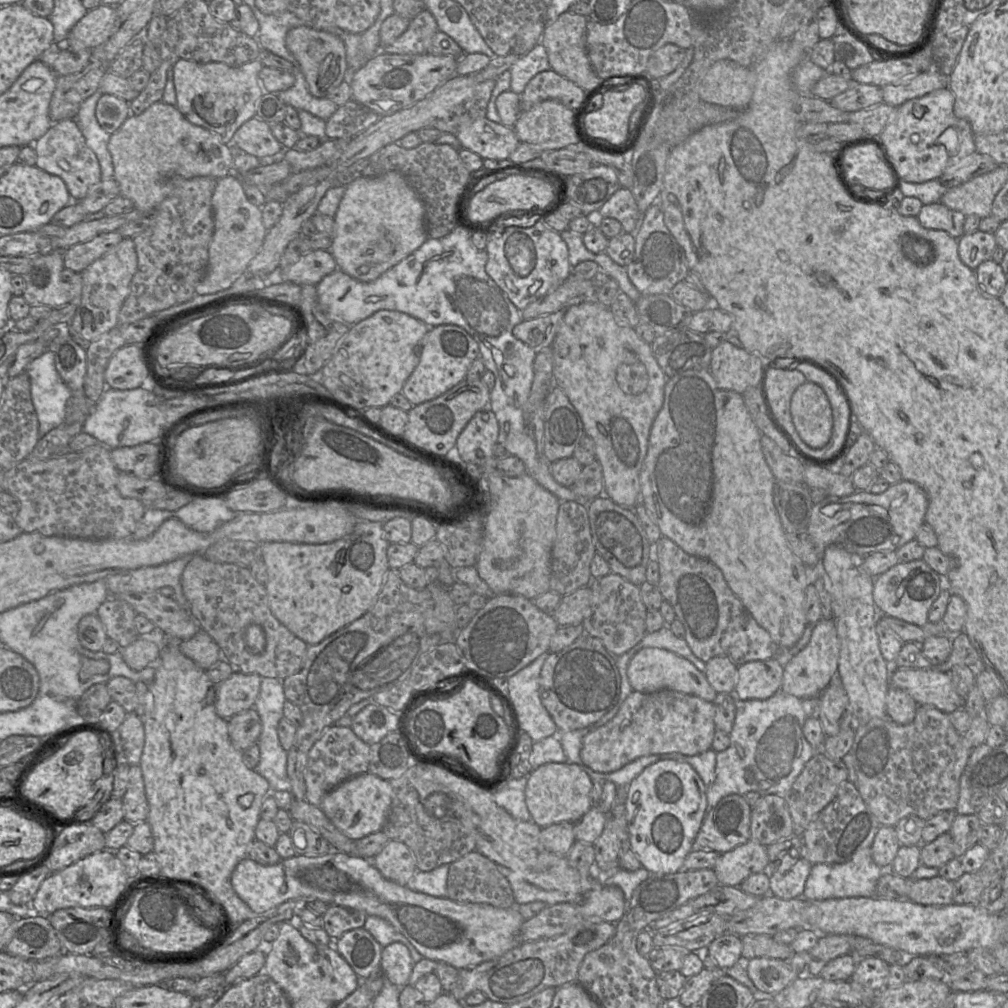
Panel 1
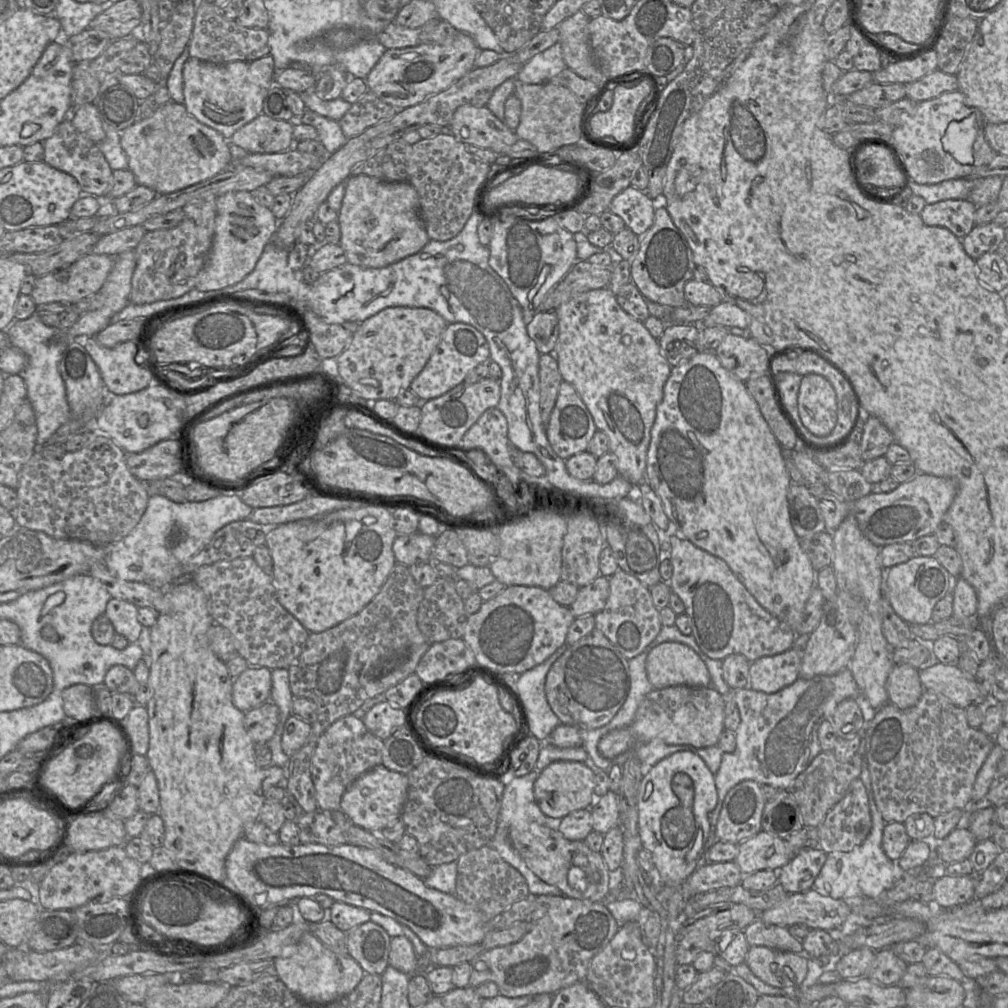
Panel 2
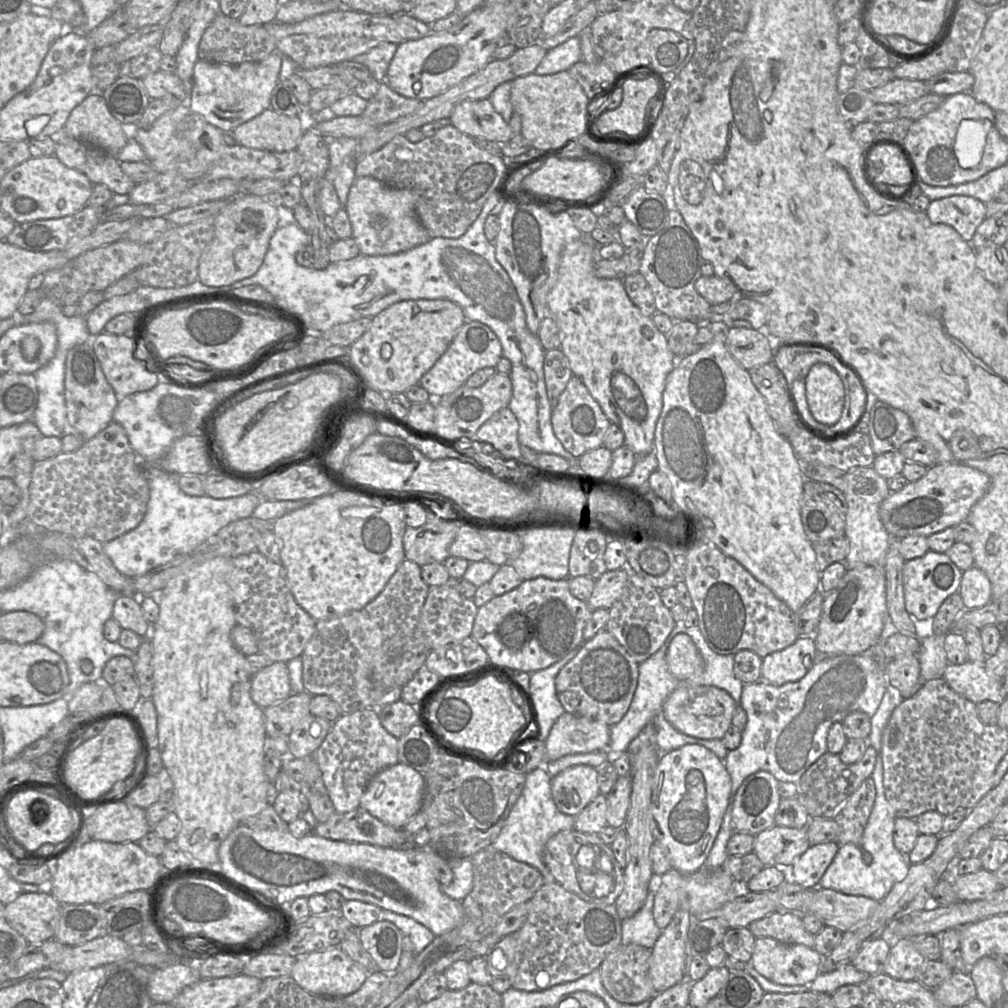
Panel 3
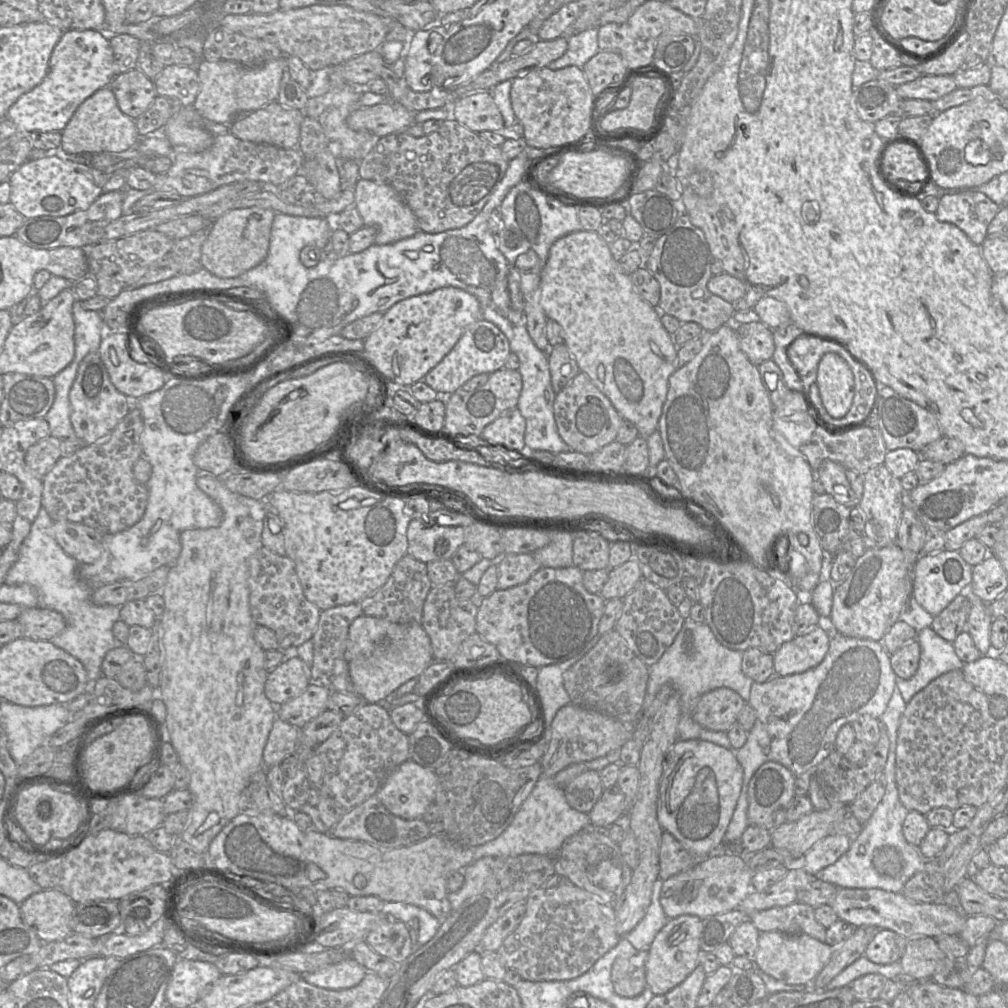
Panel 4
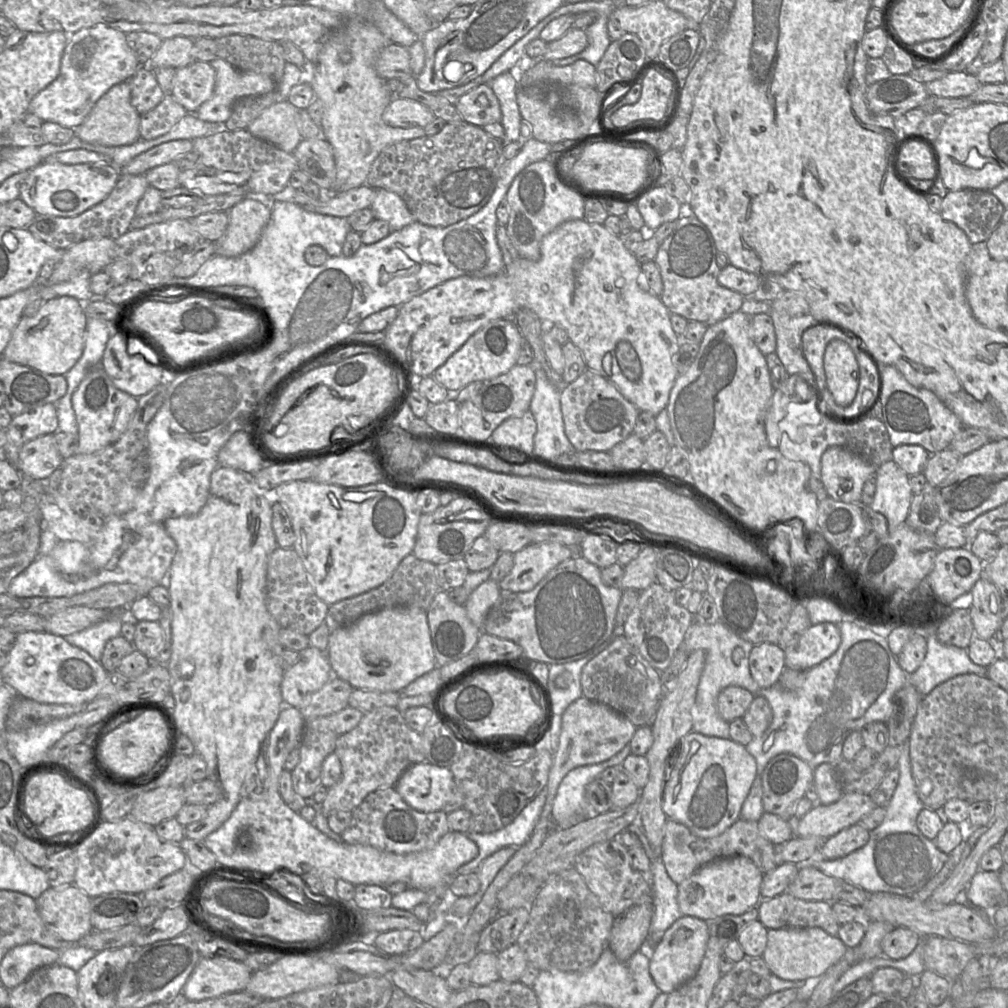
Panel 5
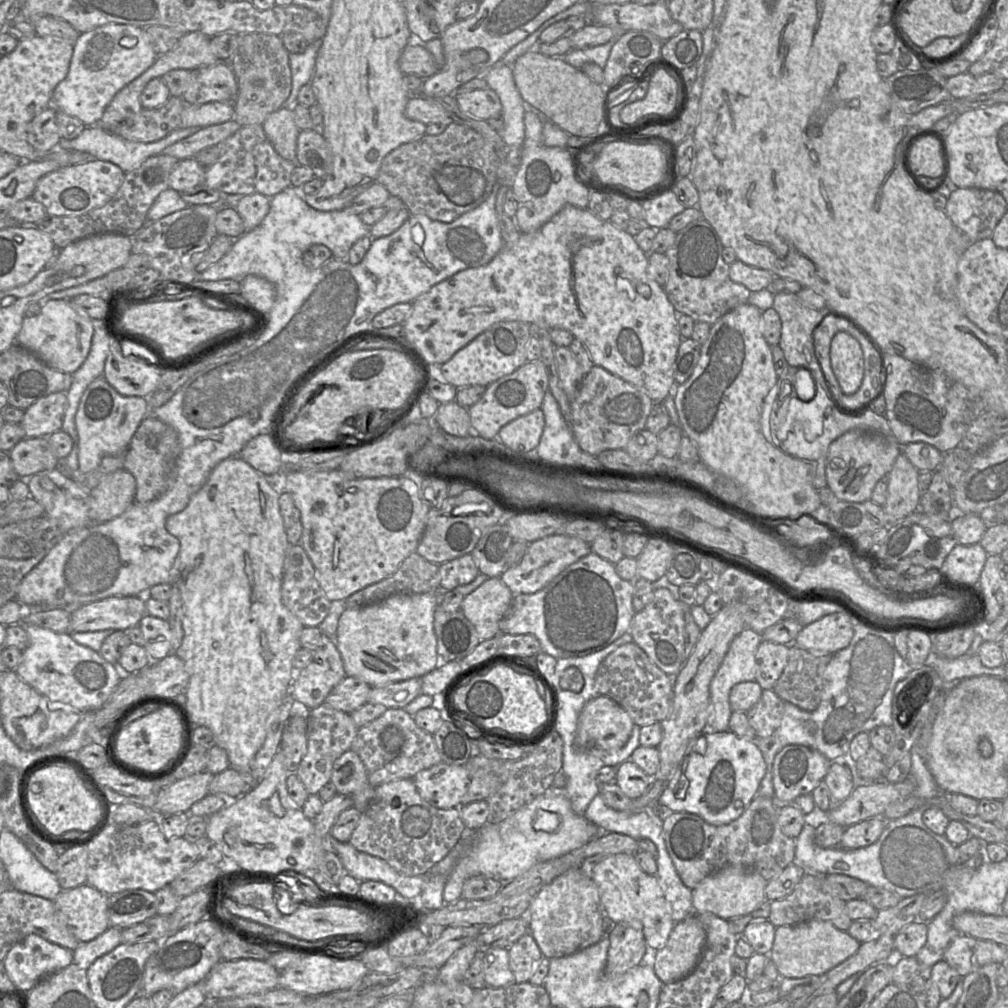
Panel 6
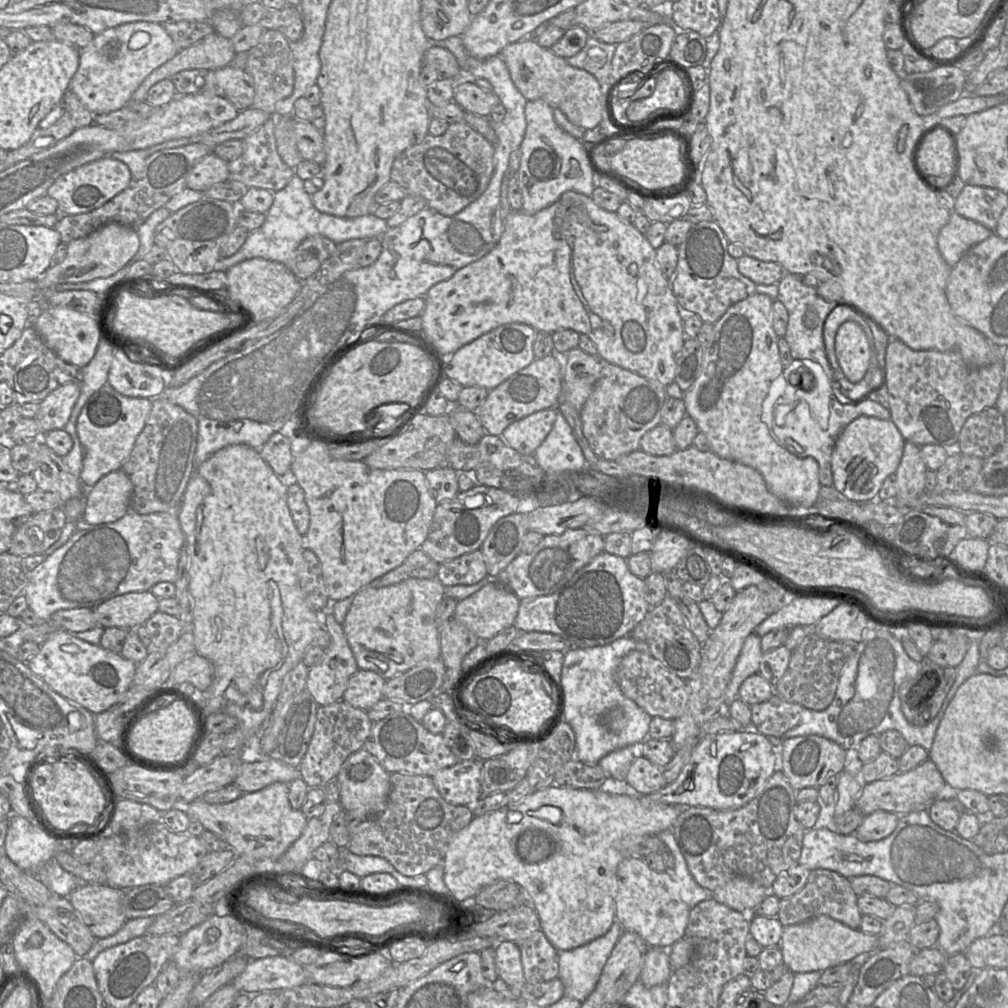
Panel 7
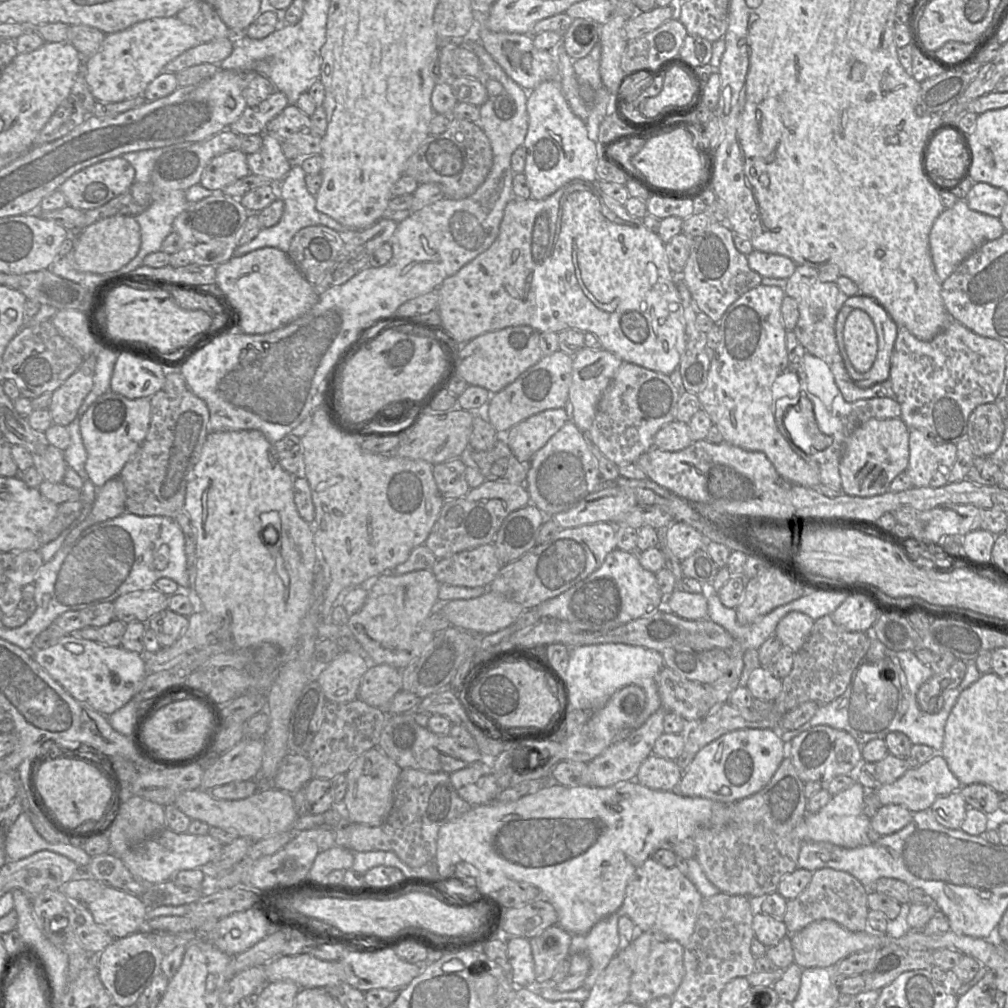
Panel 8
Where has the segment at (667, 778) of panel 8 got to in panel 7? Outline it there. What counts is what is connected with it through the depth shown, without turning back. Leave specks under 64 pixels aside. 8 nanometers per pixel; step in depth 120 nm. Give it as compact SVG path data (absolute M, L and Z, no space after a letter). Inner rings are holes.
M638 757L634 760L626 781L641 794L656 793L668 785L663 768L645 757Z

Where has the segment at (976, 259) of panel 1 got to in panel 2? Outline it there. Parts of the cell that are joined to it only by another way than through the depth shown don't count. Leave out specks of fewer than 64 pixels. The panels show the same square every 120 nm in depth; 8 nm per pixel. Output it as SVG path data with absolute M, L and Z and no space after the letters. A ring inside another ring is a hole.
M994 222L974 226L962 241L965 252L974 260L988 252L995 252L1005 239L1005 229Z

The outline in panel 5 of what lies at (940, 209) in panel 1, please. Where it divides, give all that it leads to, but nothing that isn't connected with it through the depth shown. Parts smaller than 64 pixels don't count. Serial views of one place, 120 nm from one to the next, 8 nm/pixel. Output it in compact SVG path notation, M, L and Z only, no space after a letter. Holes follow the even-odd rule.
M989 190L948 191L940 214L967 235L972 245L986 242L999 225L1004 206Z

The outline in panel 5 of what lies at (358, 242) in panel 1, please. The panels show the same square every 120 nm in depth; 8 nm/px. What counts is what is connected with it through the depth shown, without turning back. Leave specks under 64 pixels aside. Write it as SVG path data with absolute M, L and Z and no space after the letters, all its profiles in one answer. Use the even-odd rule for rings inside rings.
M375 189L375 197L370 206L375 219L389 224L390 233L416 221L403 199L394 192Z

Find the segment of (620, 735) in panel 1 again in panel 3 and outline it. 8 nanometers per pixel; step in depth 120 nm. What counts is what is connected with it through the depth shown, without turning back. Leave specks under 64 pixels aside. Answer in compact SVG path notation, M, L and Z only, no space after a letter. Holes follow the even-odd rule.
M681 683L663 703L661 713L679 732L699 739L722 739L732 726L737 703L725 690L715 686Z

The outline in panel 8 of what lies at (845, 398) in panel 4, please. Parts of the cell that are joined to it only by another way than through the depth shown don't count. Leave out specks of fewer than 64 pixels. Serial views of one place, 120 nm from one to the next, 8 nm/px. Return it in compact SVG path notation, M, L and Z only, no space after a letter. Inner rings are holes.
M854 309L847 317L843 341L847 356L860 373L873 365L878 349L877 333L870 316L861 309Z

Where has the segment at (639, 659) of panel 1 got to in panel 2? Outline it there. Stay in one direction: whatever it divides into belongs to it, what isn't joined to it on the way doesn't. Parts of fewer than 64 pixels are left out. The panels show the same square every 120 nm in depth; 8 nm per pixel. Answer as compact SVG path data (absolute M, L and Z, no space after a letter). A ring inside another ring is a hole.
M664 642L653 648L646 659L646 672L653 689L711 685L709 672L700 656L679 642Z

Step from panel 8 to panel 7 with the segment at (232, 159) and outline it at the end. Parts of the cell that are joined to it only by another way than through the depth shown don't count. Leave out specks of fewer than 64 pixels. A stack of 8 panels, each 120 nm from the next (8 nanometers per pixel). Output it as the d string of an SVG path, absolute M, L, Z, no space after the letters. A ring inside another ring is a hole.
M210 153L192 168L186 179L186 187L204 192L212 185L228 179L228 162L214 153Z

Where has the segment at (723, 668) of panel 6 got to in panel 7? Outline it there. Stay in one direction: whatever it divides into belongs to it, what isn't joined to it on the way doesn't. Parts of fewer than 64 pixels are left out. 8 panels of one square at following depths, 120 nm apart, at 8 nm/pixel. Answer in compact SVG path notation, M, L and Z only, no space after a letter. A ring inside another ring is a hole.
M753 632L745 640L734 667L725 693L725 711L738 698L739 688L742 683L748 677L759 672L762 655L761 637Z

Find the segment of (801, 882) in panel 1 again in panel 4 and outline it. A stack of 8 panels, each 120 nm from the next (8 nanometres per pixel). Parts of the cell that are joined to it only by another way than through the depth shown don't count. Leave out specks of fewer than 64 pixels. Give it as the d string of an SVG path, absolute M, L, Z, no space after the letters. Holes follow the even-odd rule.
M829 835L817 842L805 855L803 868L809 874L817 875L821 870L833 865L851 845L852 839L846 835Z

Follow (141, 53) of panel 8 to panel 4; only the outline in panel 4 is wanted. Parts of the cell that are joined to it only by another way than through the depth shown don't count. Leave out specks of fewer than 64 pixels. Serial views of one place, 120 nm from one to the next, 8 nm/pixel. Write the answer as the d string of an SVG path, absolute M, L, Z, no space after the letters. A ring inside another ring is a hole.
M66 30L55 46L49 62L49 71L44 80L28 93L23 94L8 110L6 118L13 121L19 134L32 132L62 132L78 107L96 91L109 86L116 77L114 73L114 54L110 45L110 35L103 30Z

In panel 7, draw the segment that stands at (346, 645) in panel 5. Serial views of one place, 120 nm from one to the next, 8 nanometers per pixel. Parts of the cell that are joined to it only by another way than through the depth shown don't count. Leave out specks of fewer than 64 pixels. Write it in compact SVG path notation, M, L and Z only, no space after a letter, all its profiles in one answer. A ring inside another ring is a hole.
M437 577L409 578L386 587L365 586L352 597L342 624L360 670L371 670L385 680L406 672L427 659L441 657L435 614L445 586Z

